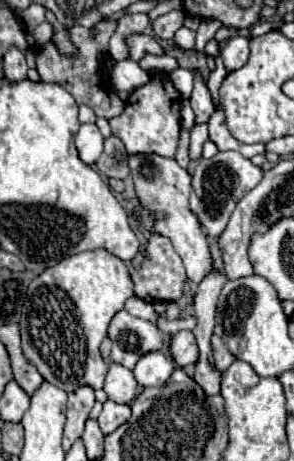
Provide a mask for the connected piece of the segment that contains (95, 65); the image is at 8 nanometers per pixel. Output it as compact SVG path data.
M101 20L95 28L97 28L97 38L91 38L91 30L87 30L87 28L79 28L79 26L69 28L71 40L75 40L75 46L79 50L79 56L75 56L75 58L59 56L57 48L51 42L41 46L41 50L35 52L37 72L39 72L43 82L53 82L53 84L63 86L75 98L77 104L87 104L87 106L93 108L93 112L97 116L103 116L103 118L109 120L113 116L119 116L123 112L123 108L125 108L125 102L119 100L119 96L117 96L117 92L113 88L99 86L101 80L105 78L105 74L99 72L103 68L103 62L99 60L99 52L101 50L107 52L107 44L109 44L111 32L115 32L115 20Z

